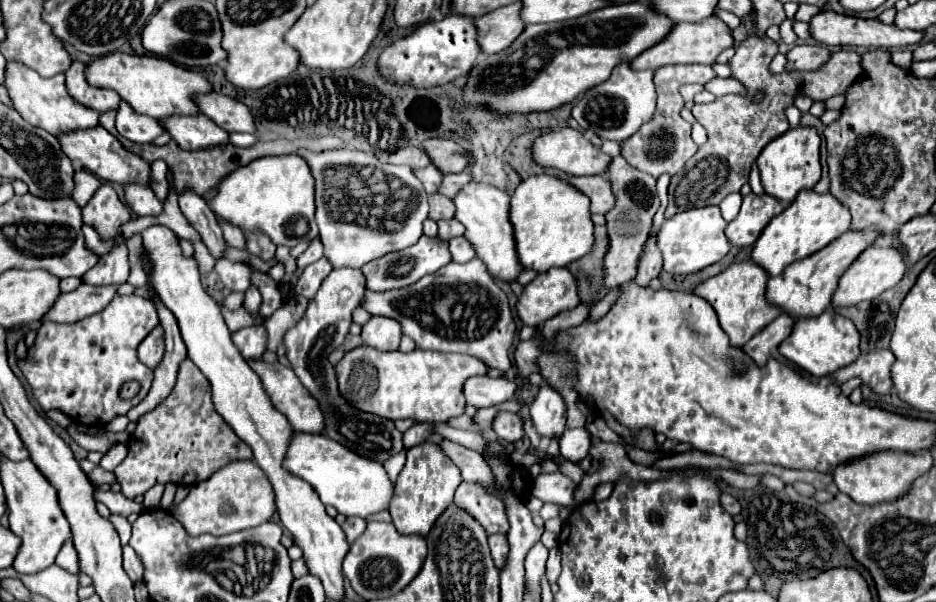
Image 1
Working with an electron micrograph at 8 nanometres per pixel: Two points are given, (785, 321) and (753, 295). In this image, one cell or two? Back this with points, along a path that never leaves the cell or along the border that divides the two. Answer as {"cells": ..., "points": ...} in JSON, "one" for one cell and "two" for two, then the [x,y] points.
{"cells":"two","points":[[743,346],[762,331],[766,325],[775,321],[776,317],[779,317],[783,312]]}

